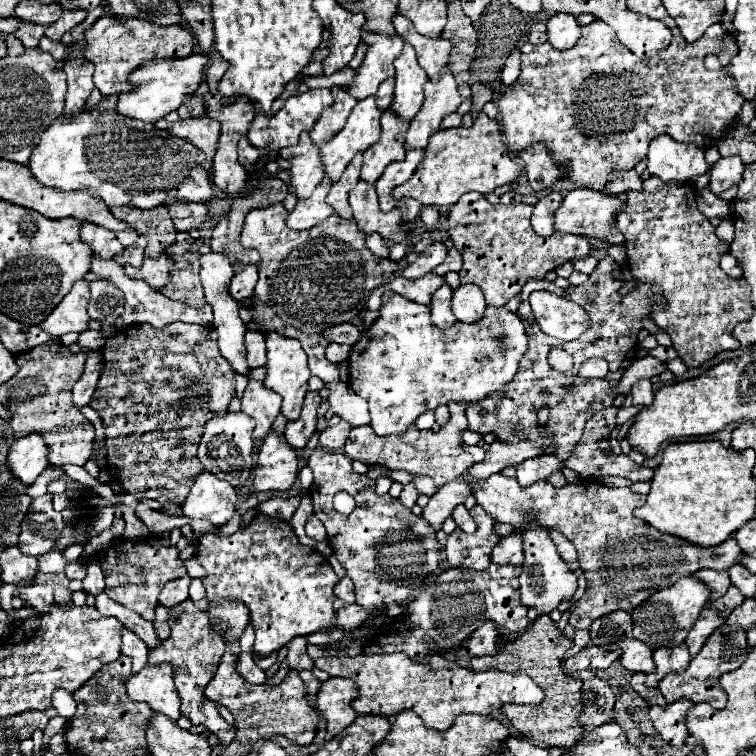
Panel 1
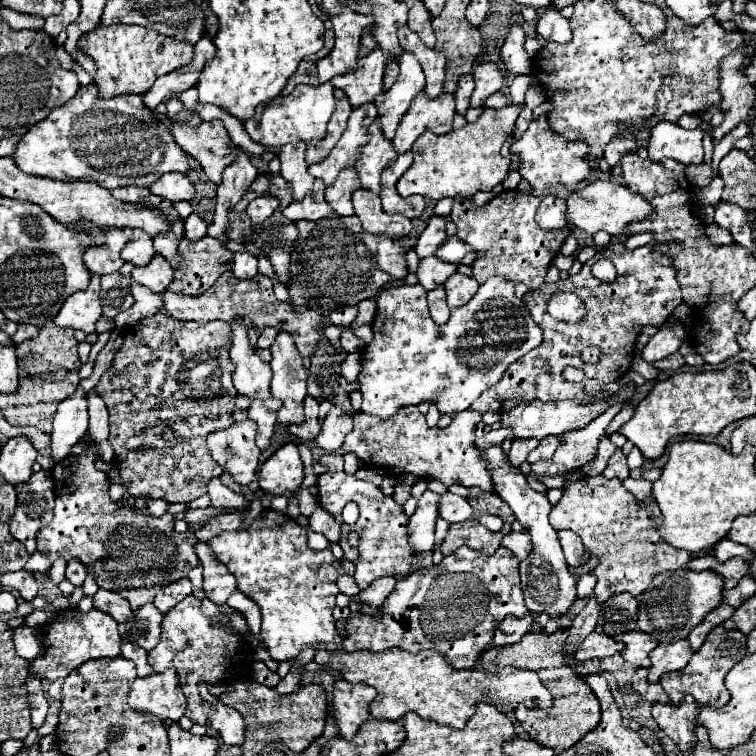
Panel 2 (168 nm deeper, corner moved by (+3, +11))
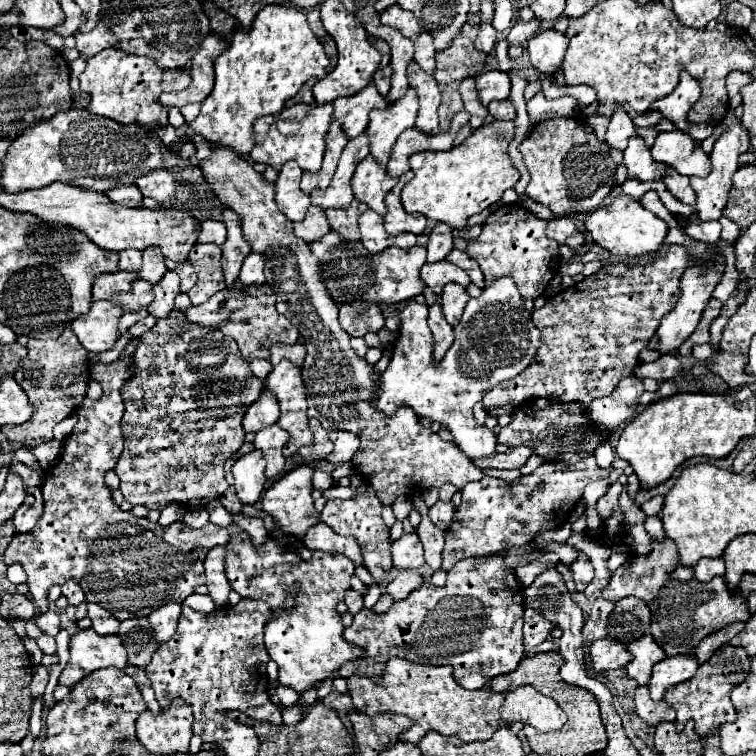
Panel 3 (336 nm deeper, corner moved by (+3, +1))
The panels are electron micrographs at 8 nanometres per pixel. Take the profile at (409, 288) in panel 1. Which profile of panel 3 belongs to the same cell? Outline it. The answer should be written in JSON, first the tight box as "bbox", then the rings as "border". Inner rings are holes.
{"bbox":[420,261,470,293],"border":[[[438,261],[438,263],[424,263],[420,269],[420,277],[422,281],[436,293],[442,293],[442,287],[450,281],[460,283],[462,287],[468,287],[470,277],[456,265],[448,263],[448,261]]]}

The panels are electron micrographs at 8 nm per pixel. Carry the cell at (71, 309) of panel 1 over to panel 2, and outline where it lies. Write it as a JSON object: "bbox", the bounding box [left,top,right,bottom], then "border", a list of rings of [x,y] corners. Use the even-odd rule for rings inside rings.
{"bbox":[54,275,102,333],"border":[[[92,275],[90,287],[86,291],[70,295],[54,321],[60,327],[72,327],[84,333],[96,333],[96,323],[100,317],[102,317],[100,277]]]}

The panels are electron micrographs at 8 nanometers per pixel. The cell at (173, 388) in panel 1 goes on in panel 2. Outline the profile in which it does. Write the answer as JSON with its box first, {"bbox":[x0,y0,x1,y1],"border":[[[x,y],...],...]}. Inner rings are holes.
{"bbox":[96,309,236,503],"border":[[[160,309],[156,315],[152,317],[146,317],[142,321],[138,321],[136,325],[132,325],[130,329],[126,329],[124,333],[124,347],[116,353],[116,359],[114,359],[114,365],[102,375],[102,379],[98,381],[96,385],[96,393],[104,399],[106,407],[108,407],[108,413],[110,413],[110,445],[114,449],[114,465],[116,469],[120,471],[120,479],[122,483],[126,485],[126,491],[130,497],[138,499],[166,499],[166,501],[172,501],[172,503],[188,503],[188,501],[194,501],[198,499],[200,495],[206,493],[206,485],[212,477],[220,477],[222,469],[220,465],[212,459],[212,455],[208,453],[208,445],[206,445],[206,437],[208,433],[214,433],[214,431],[220,431],[220,429],[226,429],[228,425],[234,423],[234,409],[236,409],[236,391],[234,391],[234,385],[232,385],[232,369],[236,369],[228,357],[228,345],[232,345],[230,341],[230,325],[224,323],[224,321],[210,321],[210,323],[194,323],[194,321],[178,321],[174,317],[168,317],[164,313],[164,309]],[[186,399],[192,399],[190,403],[194,401],[202,401],[200,409],[196,405],[188,405]]]}

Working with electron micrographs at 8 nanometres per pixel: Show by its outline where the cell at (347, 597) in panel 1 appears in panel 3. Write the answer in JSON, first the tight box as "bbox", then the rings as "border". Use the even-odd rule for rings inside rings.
{"bbox":[344,589,362,615],"border":[[[348,589],[346,591],[346,597],[344,597],[344,603],[348,605],[348,611],[352,613],[352,615],[356,615],[360,609],[362,609],[362,593],[358,593],[358,591],[354,591],[354,589]]]}

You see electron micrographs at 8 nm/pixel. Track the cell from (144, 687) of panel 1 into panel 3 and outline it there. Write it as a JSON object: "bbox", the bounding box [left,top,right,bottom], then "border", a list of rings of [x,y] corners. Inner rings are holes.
{"bbox":[136,697,192,753],"border":[[[174,697],[168,709],[160,713],[144,711],[136,719],[136,737],[152,753],[188,751],[192,737],[192,707],[184,699]]]}

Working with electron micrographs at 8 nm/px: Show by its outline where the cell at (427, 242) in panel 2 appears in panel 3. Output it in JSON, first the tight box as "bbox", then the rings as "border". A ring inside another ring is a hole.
{"bbox":[426,223,454,263],"border":[[[436,223],[428,237],[430,237],[428,245],[426,245],[426,251],[428,251],[426,261],[428,263],[442,261],[446,257],[446,253],[454,249],[454,245],[452,245],[452,229],[448,225],[444,225],[444,223]]]}

